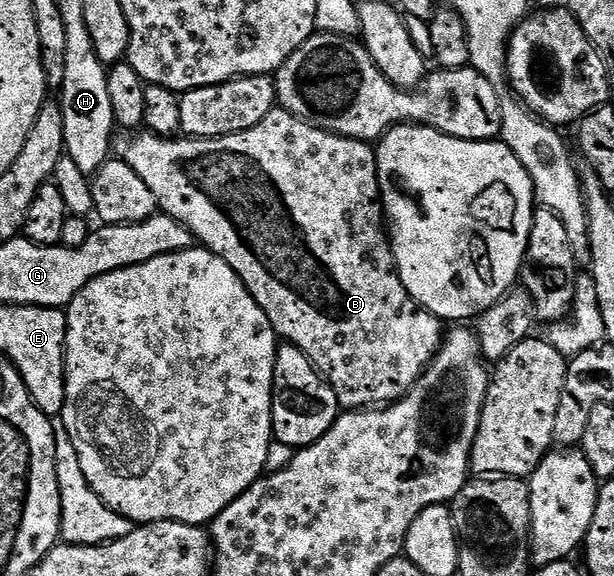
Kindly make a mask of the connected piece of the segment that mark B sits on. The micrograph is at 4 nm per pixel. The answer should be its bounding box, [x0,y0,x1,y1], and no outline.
[122,108,446,412]

